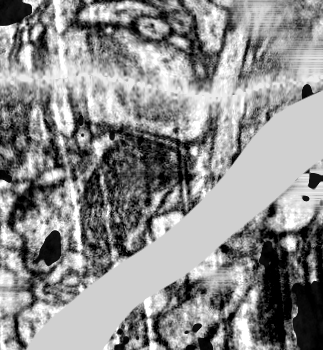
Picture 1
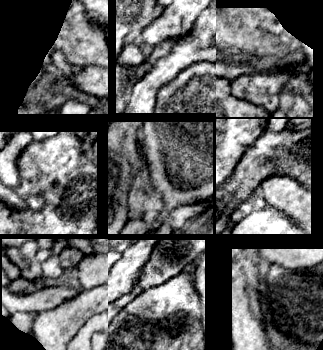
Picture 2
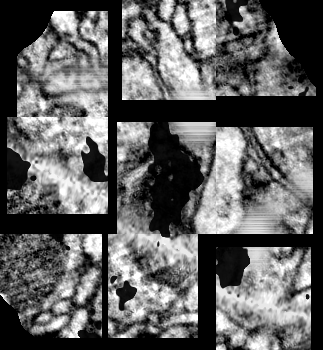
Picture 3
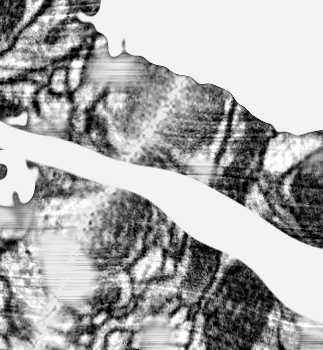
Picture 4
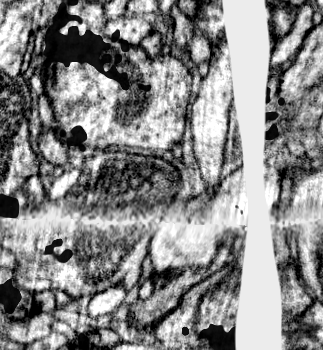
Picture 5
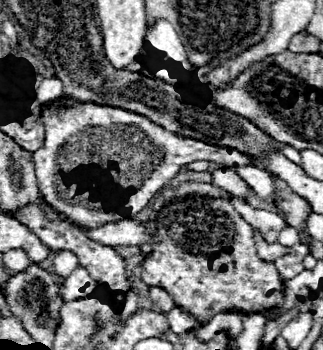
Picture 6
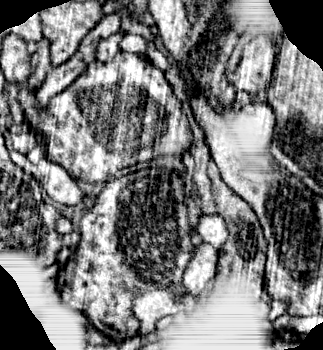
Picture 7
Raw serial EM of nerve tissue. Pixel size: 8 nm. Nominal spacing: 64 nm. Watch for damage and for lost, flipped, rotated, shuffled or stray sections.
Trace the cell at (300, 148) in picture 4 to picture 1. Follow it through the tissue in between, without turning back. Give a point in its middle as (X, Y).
(295, 209)

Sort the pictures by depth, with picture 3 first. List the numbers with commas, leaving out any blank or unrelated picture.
3, 5, 1, 7, 4, 6, 2

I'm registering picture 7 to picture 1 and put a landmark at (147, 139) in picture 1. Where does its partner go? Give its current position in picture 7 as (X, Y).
(143, 164)

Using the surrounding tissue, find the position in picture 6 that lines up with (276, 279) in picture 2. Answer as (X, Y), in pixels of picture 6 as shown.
(196, 47)

